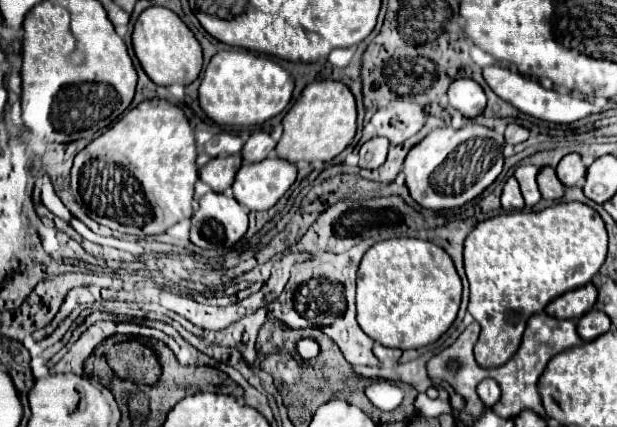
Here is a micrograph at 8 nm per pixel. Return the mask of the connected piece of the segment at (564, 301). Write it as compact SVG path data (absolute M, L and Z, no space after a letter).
M588 283L580 289L572 289L560 297L556 297L548 307L546 313L556 319L580 319L588 313L598 299L598 291L594 283Z

